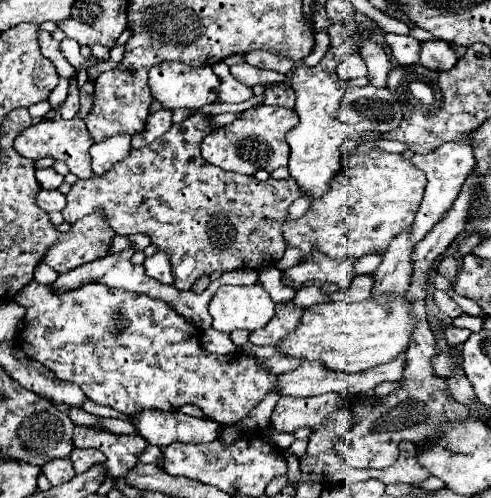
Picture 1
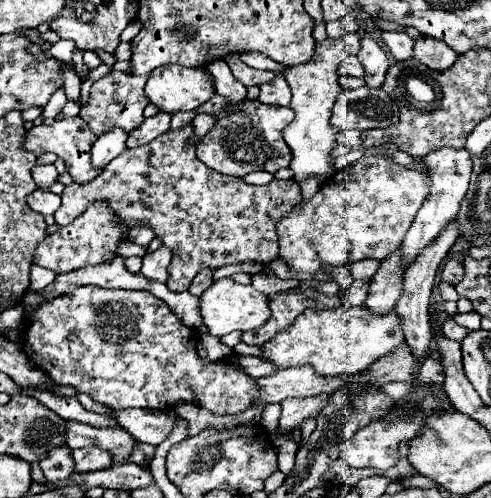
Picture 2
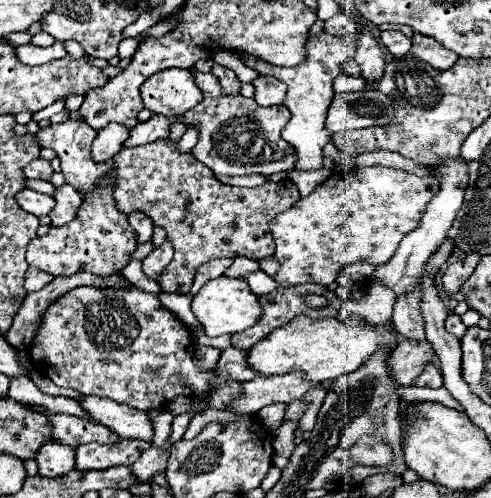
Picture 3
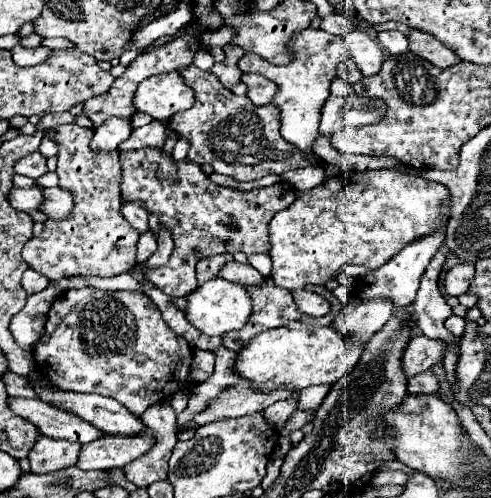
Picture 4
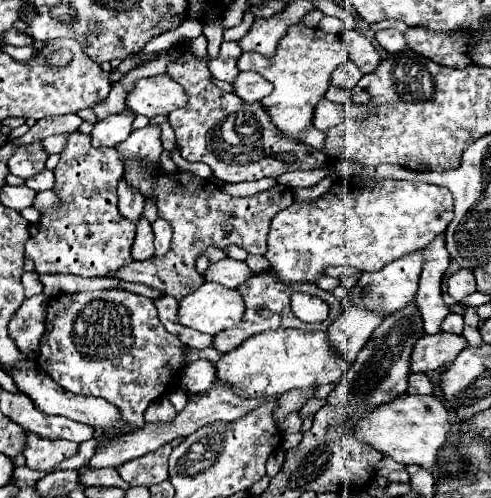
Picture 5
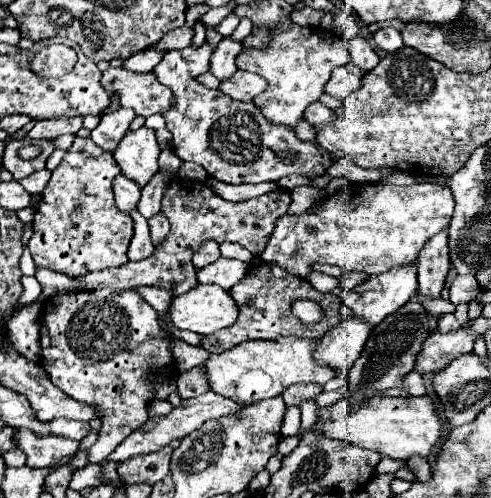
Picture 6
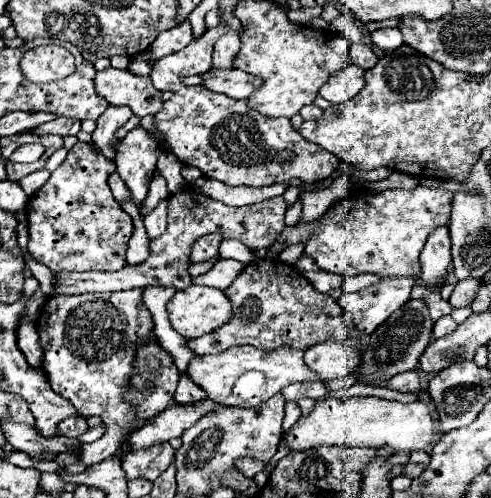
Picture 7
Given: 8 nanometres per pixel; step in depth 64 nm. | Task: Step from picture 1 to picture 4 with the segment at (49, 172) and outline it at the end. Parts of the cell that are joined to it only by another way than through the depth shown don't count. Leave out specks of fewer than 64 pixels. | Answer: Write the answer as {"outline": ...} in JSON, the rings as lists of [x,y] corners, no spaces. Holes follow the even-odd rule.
{"outline":[[[34,152],[32,156],[26,156],[24,160],[18,160],[14,170],[22,176],[28,176],[28,178],[36,180],[36,178],[40,178],[48,172],[48,166],[46,166],[46,158],[40,152]]]}

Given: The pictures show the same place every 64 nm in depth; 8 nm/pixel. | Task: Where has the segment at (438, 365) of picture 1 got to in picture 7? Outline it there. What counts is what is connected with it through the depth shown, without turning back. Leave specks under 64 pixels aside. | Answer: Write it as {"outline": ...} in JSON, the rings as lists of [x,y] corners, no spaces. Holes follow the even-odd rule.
{"outline":[[[410,370],[410,372],[402,372],[400,376],[394,376],[386,388],[394,388],[394,390],[400,390],[400,392],[412,392],[412,394],[420,394],[420,378],[418,378],[418,372],[416,370]]]}

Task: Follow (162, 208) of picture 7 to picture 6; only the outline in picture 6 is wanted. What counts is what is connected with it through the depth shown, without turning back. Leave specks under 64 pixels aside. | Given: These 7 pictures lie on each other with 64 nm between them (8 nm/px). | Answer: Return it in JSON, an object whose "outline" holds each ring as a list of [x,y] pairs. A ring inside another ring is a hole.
{"outline":[[[156,214],[148,220],[148,224],[150,224],[150,236],[152,236],[154,246],[160,246],[164,242],[164,238],[168,236],[168,232],[170,232],[168,220],[162,214]]]}

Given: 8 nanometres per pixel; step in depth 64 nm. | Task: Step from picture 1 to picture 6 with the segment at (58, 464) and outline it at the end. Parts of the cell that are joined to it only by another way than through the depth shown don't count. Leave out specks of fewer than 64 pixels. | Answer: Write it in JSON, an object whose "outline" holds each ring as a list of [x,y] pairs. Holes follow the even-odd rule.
{"outline":[[[18,428],[16,442],[18,442],[18,448],[26,454],[26,458],[28,458],[26,466],[30,466],[30,468],[50,468],[58,460],[62,460],[66,456],[74,456],[78,450],[76,440],[56,438],[56,436],[40,438],[34,432],[28,432],[22,428]]]}

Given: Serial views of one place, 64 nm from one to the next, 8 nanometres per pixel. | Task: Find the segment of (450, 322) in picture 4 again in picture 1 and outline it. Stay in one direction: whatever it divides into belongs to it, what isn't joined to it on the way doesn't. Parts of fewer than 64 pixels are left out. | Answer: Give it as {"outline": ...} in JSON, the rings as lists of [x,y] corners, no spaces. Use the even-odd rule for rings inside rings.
{"outline":[[[448,326],[446,328],[446,334],[444,334],[444,338],[446,338],[446,342],[448,342],[448,346],[450,348],[460,348],[466,340],[468,340],[468,336],[470,336],[472,332],[470,330],[464,330],[464,328],[456,328],[456,326]]]}

